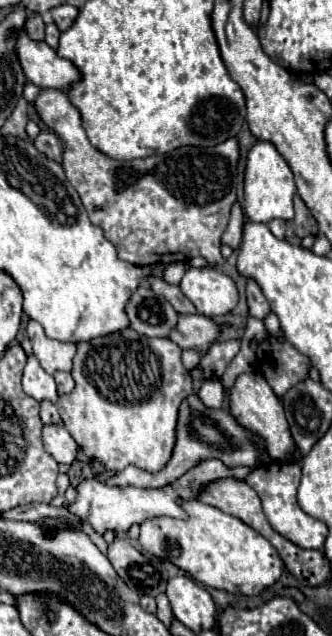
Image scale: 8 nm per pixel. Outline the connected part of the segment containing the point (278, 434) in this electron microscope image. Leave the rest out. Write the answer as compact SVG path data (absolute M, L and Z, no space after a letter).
M243 373L237 377L233 391L231 391L231 415L235 417L235 421L241 427L245 427L247 431L253 431L255 435L259 435L265 441L267 453L271 459L295 461L295 449L297 447L295 447L295 441L289 433L283 405L279 401L279 397L273 393L273 389L269 387L269 383L265 381L265 377L257 375L257 373Z

